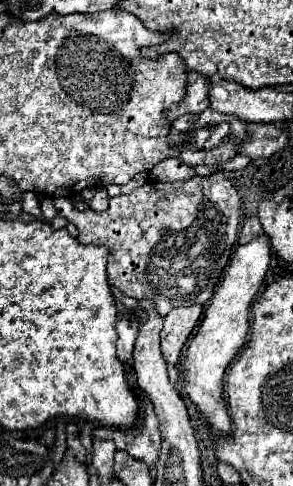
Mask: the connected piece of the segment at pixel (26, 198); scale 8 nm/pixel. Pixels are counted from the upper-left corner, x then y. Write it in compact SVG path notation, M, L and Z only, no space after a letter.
M25 192L25 194L23 194L23 212L35 216L37 220L47 220L47 218L43 216L41 206L39 206L39 200L35 198L33 192Z

